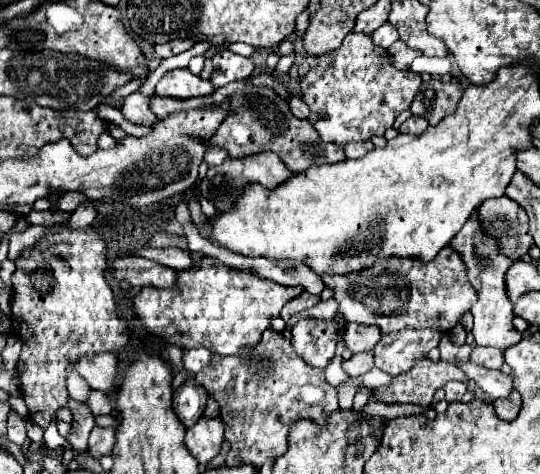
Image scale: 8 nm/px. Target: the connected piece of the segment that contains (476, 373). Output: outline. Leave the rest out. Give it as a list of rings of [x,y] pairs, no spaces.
[[[472,362],[460,364],[458,368],[464,370],[476,382],[476,386],[486,396],[490,396],[492,400],[496,400],[496,398],[508,398],[510,392],[514,390],[514,378],[508,376],[508,374],[504,374],[504,372],[500,372],[500,370],[486,370],[486,368],[476,366]]]

